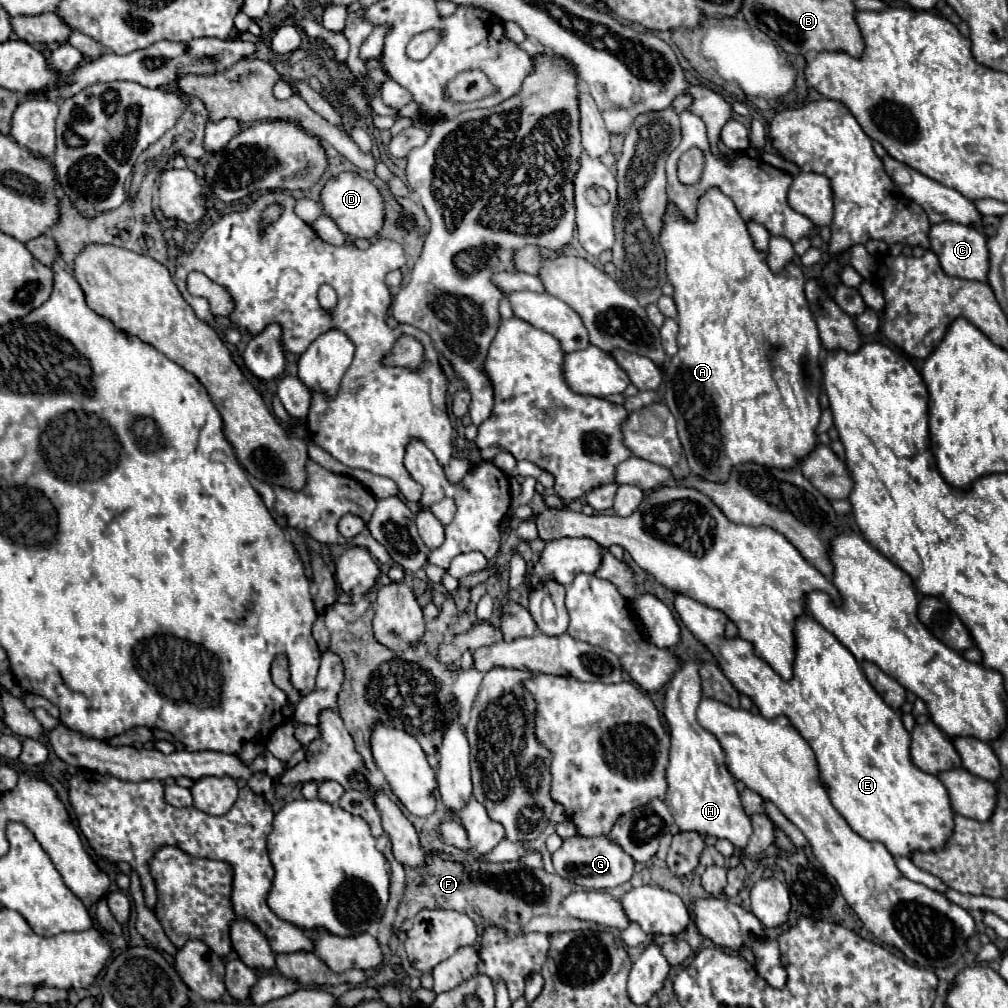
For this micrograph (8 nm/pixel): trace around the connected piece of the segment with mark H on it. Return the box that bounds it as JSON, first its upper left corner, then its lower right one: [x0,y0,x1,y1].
[664,660,752,850]

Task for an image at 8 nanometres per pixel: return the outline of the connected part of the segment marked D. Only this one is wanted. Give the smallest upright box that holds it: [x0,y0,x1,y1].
[320,172,384,238]

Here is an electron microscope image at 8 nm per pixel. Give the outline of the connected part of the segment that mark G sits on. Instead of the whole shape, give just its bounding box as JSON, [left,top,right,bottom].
[552,836,636,890]

